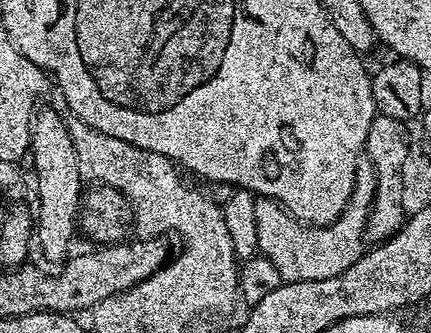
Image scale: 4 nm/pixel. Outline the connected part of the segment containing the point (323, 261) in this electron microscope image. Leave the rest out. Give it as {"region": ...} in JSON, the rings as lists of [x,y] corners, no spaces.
{"region":[[[360,158],[355,174],[355,188],[347,207],[330,227],[313,227],[292,217],[275,199],[256,198],[257,245],[259,255],[273,263],[283,281],[321,281],[325,277],[337,277],[362,257],[365,250],[367,218],[374,203],[377,177],[373,165]]]}

